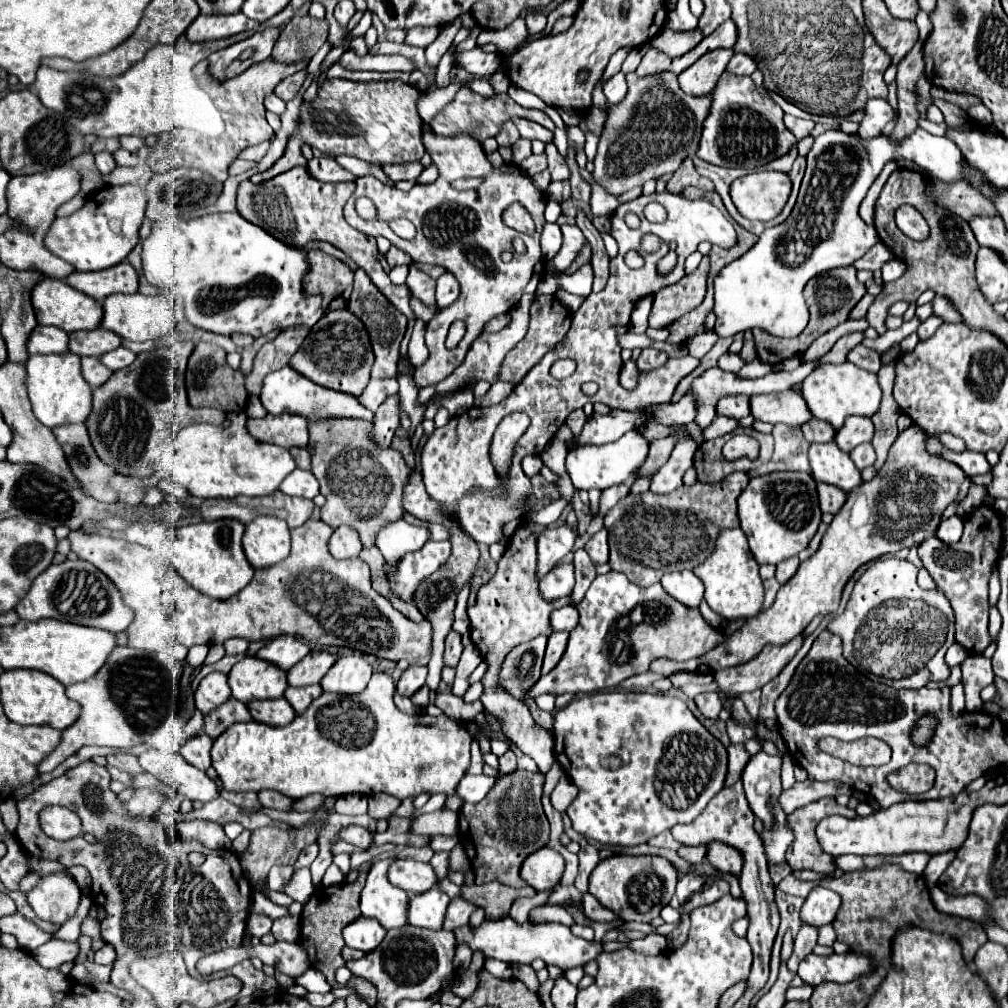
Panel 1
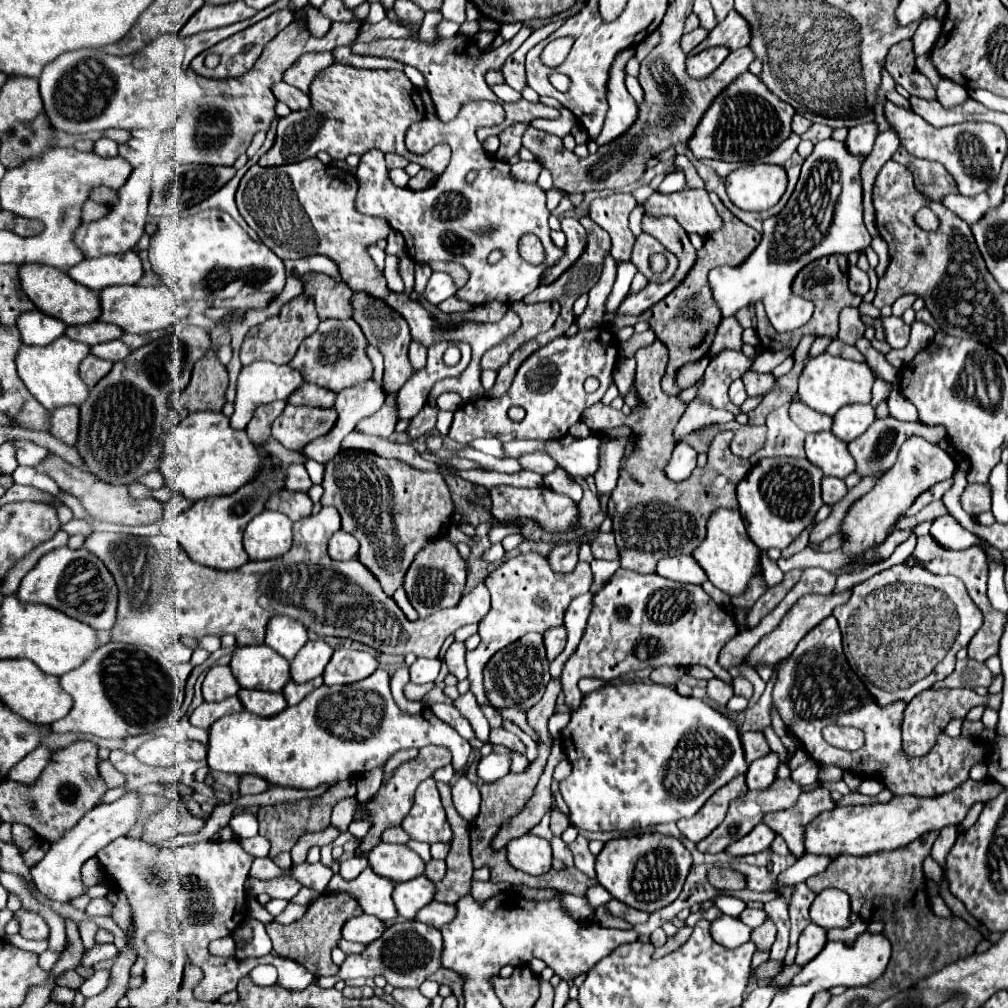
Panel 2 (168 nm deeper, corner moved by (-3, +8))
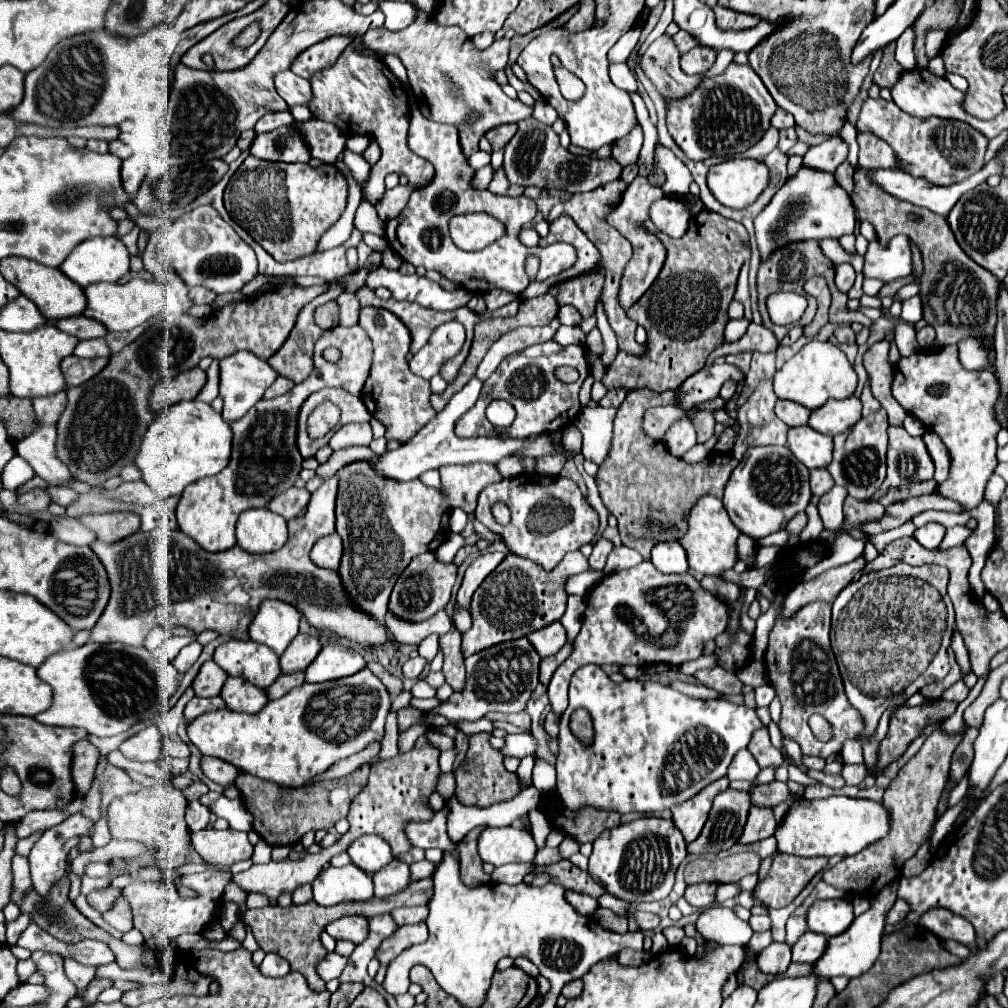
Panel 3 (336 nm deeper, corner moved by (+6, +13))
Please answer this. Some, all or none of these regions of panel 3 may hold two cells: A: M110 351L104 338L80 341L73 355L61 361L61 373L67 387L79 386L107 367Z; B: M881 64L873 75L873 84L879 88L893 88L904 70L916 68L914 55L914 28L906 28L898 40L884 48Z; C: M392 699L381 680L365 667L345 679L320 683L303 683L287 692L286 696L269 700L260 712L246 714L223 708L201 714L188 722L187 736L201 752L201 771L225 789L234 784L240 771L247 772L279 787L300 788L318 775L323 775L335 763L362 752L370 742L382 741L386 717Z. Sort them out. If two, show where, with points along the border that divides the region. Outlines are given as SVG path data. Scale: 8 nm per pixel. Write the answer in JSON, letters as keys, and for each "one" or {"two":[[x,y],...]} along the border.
{"A":{"two":[[73,355],[86,358],[108,357]]},"B":{"two":[[895,42],[894,59],[904,69]]},"C":{"two":[[202,756],[218,757],[228,763],[232,763],[240,770]]}}

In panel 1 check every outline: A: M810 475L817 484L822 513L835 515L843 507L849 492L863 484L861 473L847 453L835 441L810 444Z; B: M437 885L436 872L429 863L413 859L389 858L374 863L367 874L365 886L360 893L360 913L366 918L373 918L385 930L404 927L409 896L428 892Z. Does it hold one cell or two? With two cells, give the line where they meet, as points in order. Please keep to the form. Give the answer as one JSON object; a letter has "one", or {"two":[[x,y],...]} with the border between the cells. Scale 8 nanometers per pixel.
{"A":{"two":[[818,483],[827,482],[833,484],[847,494]]},"B":{"two":[[393,859],[388,866],[386,876],[408,896]]}}

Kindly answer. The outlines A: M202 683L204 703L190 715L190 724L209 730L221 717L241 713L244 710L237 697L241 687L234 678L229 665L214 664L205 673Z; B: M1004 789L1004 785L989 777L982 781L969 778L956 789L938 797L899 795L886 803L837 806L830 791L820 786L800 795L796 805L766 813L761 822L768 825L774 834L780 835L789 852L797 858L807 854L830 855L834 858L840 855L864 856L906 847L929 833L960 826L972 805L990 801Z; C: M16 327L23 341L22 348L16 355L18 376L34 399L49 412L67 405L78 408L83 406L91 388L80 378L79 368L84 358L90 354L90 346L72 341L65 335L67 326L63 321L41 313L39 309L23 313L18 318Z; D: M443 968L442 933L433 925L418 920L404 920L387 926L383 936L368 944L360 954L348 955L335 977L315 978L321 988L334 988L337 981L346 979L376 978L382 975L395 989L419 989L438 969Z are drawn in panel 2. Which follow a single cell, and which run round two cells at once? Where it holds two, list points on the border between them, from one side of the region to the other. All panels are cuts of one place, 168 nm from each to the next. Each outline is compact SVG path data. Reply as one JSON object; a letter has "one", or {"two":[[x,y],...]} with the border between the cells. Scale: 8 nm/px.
{"A":{"two":[[236,695],[234,694],[223,700],[205,702]]},"B":{"two":[[836,806],[830,810],[824,810],[807,825],[803,834],[803,843],[807,853]]},"C":{"two":[[64,334],[44,345],[23,344]]},"D":"one"}

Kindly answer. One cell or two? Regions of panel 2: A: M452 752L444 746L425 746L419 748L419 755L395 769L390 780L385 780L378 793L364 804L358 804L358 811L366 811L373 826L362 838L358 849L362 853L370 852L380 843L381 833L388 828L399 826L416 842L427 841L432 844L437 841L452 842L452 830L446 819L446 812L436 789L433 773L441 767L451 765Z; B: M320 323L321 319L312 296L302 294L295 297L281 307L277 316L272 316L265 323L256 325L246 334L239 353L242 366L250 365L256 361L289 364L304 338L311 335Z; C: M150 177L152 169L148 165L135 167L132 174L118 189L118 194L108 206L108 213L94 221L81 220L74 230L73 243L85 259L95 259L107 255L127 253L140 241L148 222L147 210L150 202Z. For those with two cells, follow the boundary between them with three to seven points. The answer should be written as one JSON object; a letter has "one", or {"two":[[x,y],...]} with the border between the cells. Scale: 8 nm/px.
{"A":{"two":[[432,778],[425,778],[415,788],[411,806],[399,822],[399,825]]},"B":"one","C":"one"}

